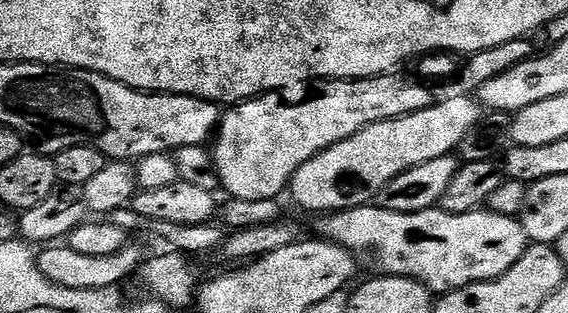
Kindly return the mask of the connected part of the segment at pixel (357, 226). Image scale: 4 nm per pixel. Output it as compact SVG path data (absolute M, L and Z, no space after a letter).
M368 204L354 206L351 210L336 210L330 216L318 219L319 230L324 239L336 242L360 259L368 258L380 275L392 274L417 280L428 290L442 296L457 288L465 288L474 282L488 282L513 268L528 248L523 225L518 218L497 216L492 210L480 208L468 214L450 214L438 208L406 214L389 212L385 208Z

